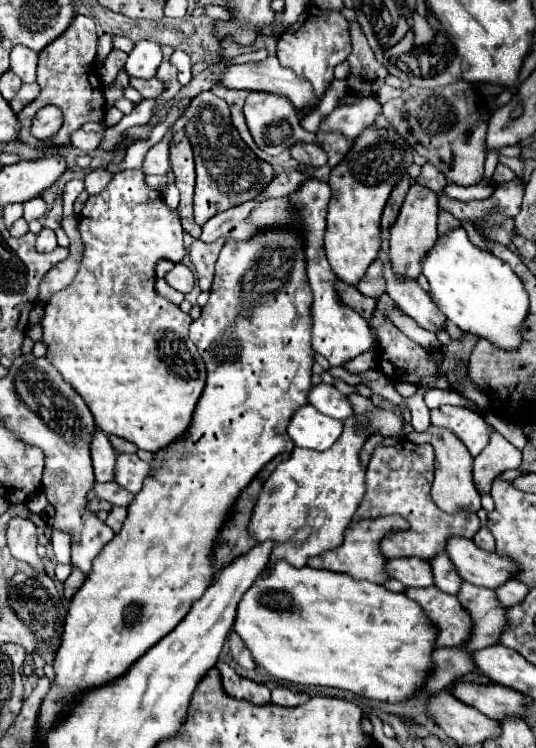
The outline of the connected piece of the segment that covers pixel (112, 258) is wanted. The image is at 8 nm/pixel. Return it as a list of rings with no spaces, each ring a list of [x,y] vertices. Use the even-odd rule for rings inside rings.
[[[124,170],[114,174],[104,192],[88,198],[80,212],[78,228],[84,242],[80,270],[68,288],[50,298],[40,322],[42,342],[48,348],[46,360],[82,396],[104,434],[126,438],[148,452],[160,450],[190,426],[194,406],[206,382],[204,360],[188,338],[190,314],[162,298],[154,288],[156,262],[160,258],[182,260],[186,254],[180,214],[164,202],[158,190],[146,184],[140,170]]]

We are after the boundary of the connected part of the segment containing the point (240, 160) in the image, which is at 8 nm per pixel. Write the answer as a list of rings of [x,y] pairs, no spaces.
[[[212,90],[200,92],[192,98],[190,106],[190,120],[184,128],[196,162],[196,192],[194,192],[194,220],[202,226],[208,218],[218,212],[224,212],[232,206],[238,206],[246,200],[258,198],[268,184],[274,180],[274,168],[260,160],[240,138],[238,130],[230,120],[228,104],[218,98]]]

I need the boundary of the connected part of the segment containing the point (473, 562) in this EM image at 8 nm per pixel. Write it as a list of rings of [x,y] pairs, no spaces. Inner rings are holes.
[[[450,538],[446,542],[446,554],[452,560],[458,576],[474,586],[498,588],[514,574],[514,570],[518,570],[510,558],[484,552],[468,538]]]

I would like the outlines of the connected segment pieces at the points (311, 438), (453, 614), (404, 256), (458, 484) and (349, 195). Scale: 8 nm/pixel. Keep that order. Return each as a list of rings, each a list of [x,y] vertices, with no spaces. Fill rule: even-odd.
[[[306,404],[294,412],[286,432],[300,448],[328,450],[342,434],[342,422],[324,416],[314,406]]]
[[[436,586],[428,588],[406,588],[404,592],[410,600],[416,600],[428,620],[438,630],[434,646],[460,646],[470,632],[470,616],[456,602],[454,596],[438,590]]]
[[[412,184],[406,200],[402,204],[402,210],[390,228],[390,262],[394,262],[394,270],[398,274],[406,274],[408,278],[418,278],[420,274],[420,258],[434,246],[434,238],[438,238],[436,232],[436,222],[438,222],[438,194],[426,186]]]
[[[430,426],[428,432],[424,432],[424,434],[420,434],[420,432],[408,434],[408,440],[414,444],[430,442],[436,450],[436,476],[434,476],[434,484],[432,484],[432,498],[438,504],[438,508],[442,508],[444,512],[450,512],[450,514],[478,512],[480,494],[472,482],[472,460],[474,458],[468,454],[468,450],[462,446],[462,442],[458,442],[458,438],[454,438],[454,434],[450,434],[448,430],[434,430],[434,426]]]
[[[364,128],[360,136],[354,140],[350,152],[344,156],[344,160],[332,168],[330,172],[330,188],[332,188],[332,198],[328,204],[328,218],[326,218],[326,236],[324,236],[324,248],[328,262],[332,270],[338,274],[342,282],[356,284],[366,268],[376,260],[378,250],[380,250],[380,218],[384,212],[384,206],[388,202],[388,196],[392,188],[400,182],[402,176],[408,174],[408,166],[414,164],[414,154],[412,146],[392,128]]]

